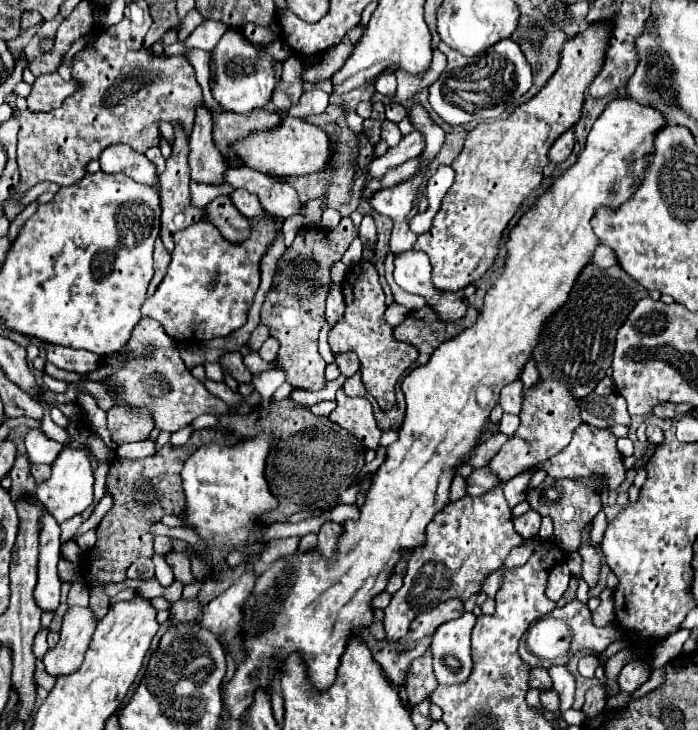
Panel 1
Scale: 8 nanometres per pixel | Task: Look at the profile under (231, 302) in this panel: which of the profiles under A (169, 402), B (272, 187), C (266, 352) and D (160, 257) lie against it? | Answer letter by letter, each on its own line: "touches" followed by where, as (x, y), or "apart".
A: touches (161, 328)
B: touches (271, 213)
C: apart
D: touches (164, 276)

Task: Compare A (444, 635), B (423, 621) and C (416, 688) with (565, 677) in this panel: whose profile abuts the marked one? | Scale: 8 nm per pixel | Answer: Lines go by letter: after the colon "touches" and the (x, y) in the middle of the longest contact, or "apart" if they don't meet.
A: apart
B: apart
C: apart

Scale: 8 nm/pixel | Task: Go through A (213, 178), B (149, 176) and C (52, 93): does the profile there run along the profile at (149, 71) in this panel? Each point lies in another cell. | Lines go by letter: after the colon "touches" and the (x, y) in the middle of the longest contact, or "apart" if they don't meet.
A: touches (194, 119)
B: touches (121, 143)
C: touches (61, 103)

